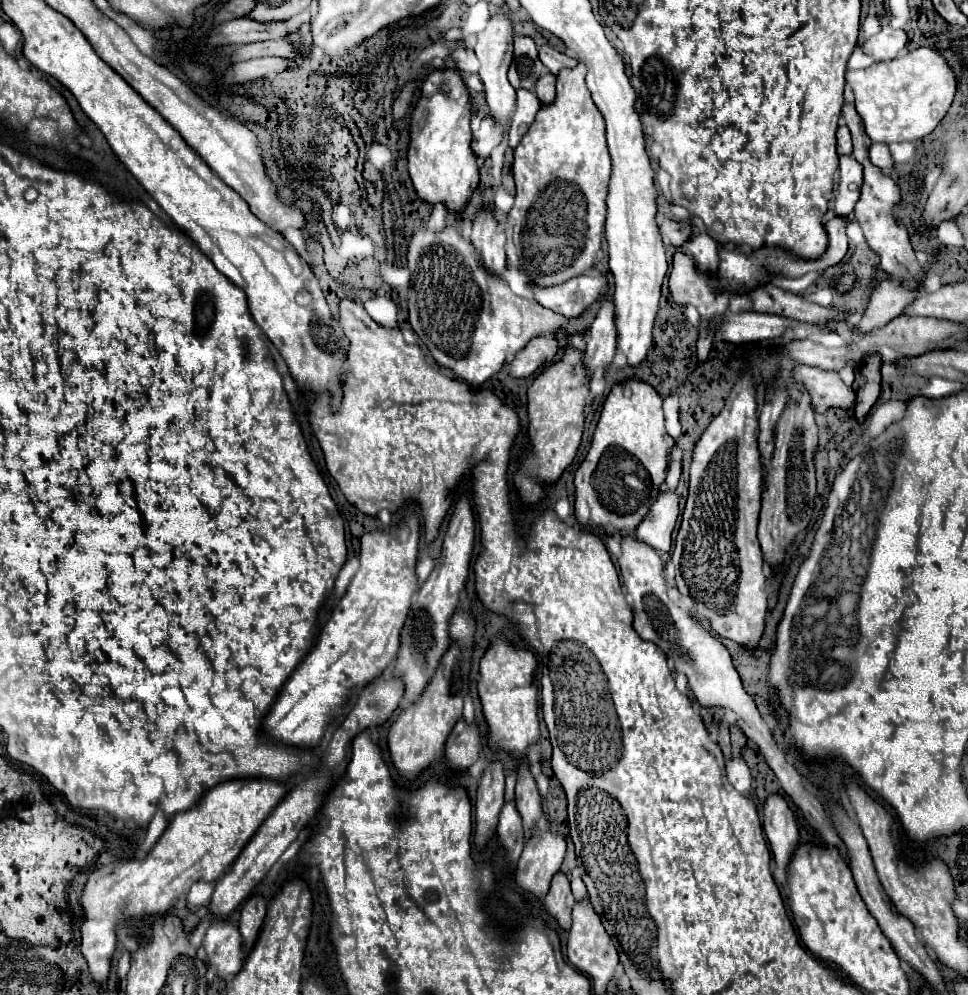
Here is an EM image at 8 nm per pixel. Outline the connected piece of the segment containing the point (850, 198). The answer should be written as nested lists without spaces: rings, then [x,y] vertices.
[[[840,157],[838,173],[840,173],[840,183],[838,183],[838,195],[834,199],[834,213],[838,217],[846,217],[854,211],[854,205],[860,197],[862,169],[854,157]]]

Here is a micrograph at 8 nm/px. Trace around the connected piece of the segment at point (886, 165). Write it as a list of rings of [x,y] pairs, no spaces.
[[[872,143],[870,145],[870,161],[880,169],[890,169],[894,165],[892,155],[888,151],[888,145],[884,145],[884,143]]]

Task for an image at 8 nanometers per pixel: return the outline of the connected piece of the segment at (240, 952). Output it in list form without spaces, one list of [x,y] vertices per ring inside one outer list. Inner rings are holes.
[[[216,921],[208,927],[202,943],[208,963],[218,967],[218,977],[232,979],[244,965],[246,951],[238,925],[230,921]]]

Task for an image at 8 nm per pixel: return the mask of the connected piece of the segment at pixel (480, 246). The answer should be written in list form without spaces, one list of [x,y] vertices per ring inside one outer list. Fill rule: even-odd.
[[[478,209],[472,221],[472,243],[482,255],[484,267],[494,273],[502,275],[506,269],[506,251],[504,251],[504,231],[498,227],[496,217],[488,209]]]

